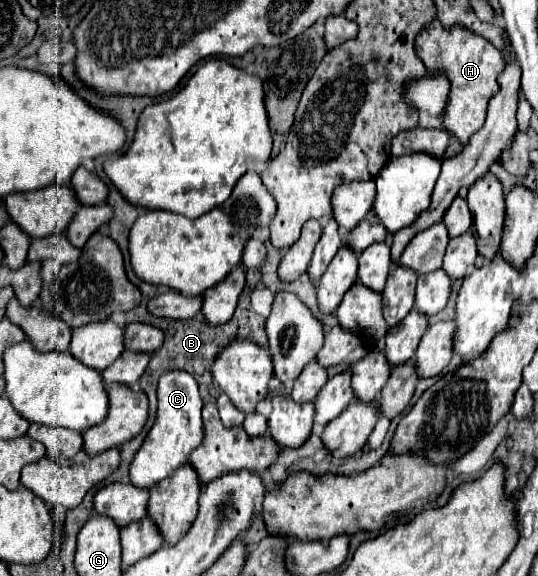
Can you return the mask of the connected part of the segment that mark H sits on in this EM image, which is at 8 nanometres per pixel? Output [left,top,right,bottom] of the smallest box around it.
[415,20,505,146]

